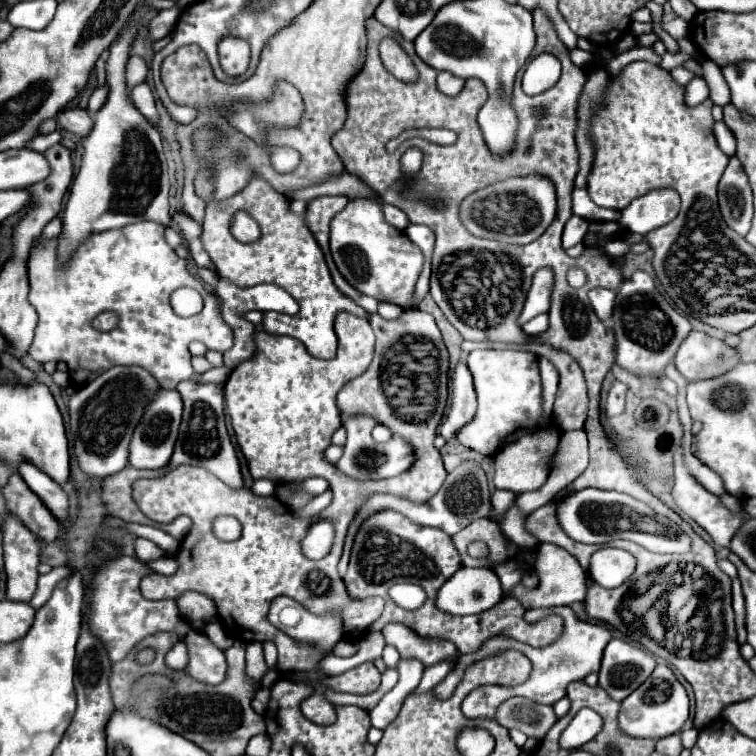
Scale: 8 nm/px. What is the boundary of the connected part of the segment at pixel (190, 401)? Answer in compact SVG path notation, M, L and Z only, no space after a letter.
M182 381L178 383L178 393L184 401L184 415L180 425L180 435L176 441L174 455L166 465L168 471L174 469L174 463L198 463L210 473L218 475L230 489L242 487L242 475L236 451L230 443L226 425L224 425L224 387L214 383L196 383L196 381Z

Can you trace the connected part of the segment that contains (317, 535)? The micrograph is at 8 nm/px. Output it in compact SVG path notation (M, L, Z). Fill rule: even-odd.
M316 521L306 539L302 541L302 551L308 559L322 559L330 553L334 543L334 525L330 521Z

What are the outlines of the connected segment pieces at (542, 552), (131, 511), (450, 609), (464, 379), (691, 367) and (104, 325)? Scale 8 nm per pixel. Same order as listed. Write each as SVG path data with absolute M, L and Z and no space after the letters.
M542 543L538 547L538 555L536 555L536 571L540 577L540 585L536 589L532 589L536 599L528 609L546 609L546 607L558 607L558 605L570 605L576 601L584 601L586 573L568 551L564 551L556 545L550 545L550 543Z
M124 467L120 473L106 477L102 483L102 499L108 507L108 511L124 521L130 523L142 523L142 525L154 525L166 533L170 533L172 537L184 537L190 529L174 529L174 523L162 525L156 521L150 521L136 505L136 501L132 499L132 483L136 479L146 479L146 471L134 471L134 467Z
M462 567L438 591L436 605L452 615L482 613L500 601L500 579L486 568Z
M458 363L452 371L452 405L448 415L440 423L440 435L450 441L456 437L458 429L472 421L476 413L476 391L472 383L472 373L464 363Z
M692 331L680 345L674 365L680 375L690 381L720 377L740 363L736 347L726 345L722 339L710 337L702 331Z
M108 311L108 313L102 313L94 319L94 327L96 329L114 329L118 325L118 315Z

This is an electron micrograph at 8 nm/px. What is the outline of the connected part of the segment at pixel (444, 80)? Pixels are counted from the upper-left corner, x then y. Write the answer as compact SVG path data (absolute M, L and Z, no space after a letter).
M438 73L438 89L446 95L458 95L464 89L464 79L454 77L450 73Z

